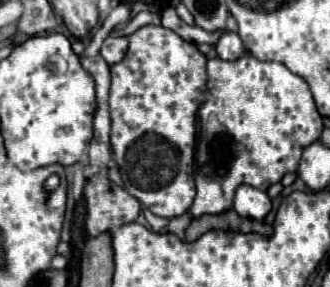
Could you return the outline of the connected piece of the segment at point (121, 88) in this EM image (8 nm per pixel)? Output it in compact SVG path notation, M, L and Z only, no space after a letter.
M142 26L130 36L126 56L110 66L110 118L112 158L118 164L124 190L138 198L150 212L174 218L188 212L194 202L194 146L198 106L206 102L206 56L194 42L186 42L164 26Z

